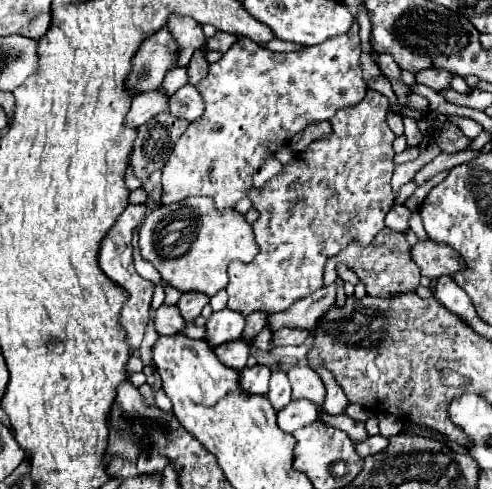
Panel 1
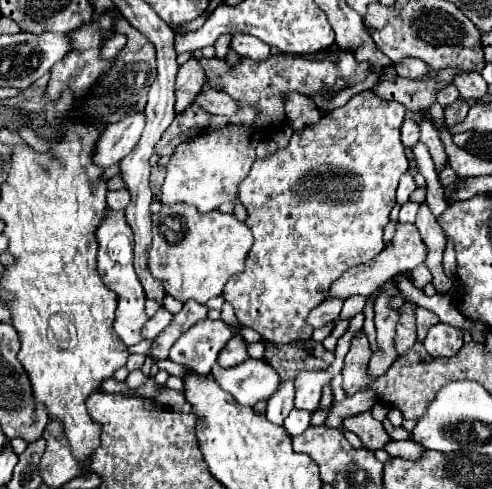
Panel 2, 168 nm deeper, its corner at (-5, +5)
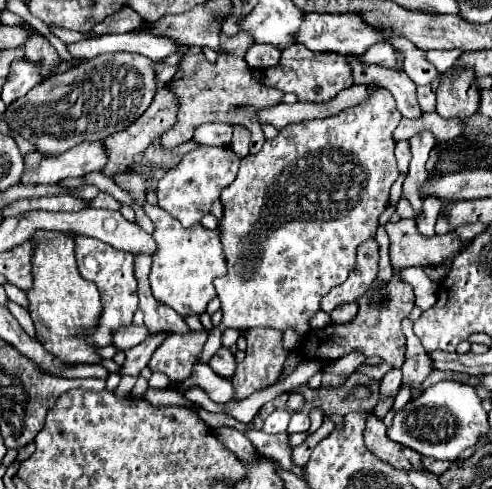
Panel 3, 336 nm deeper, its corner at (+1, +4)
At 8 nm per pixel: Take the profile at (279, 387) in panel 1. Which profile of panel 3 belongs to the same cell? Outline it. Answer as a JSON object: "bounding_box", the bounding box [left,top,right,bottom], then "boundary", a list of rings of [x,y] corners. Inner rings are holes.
{"bounding_box":[263,410,289,434],"boundary":[[[275,410],[273,414],[267,416],[265,424],[263,424],[263,432],[267,434],[281,434],[281,432],[287,432],[287,426],[289,426],[289,412],[287,410]]]}

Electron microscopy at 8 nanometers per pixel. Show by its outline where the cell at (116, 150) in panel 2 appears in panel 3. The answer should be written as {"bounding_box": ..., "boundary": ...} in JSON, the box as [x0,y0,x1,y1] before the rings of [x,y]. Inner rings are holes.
{"bounding_box":[21,142,107,184],"boundary":[[[83,142],[61,156],[43,156],[37,168],[25,170],[21,184],[59,184],[65,178],[79,178],[89,172],[97,172],[105,166],[107,154],[101,142]]]}

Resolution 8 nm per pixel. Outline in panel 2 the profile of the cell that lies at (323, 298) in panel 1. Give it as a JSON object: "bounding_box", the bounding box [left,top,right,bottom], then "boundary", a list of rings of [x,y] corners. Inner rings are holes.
{"bounding_box":[327,223,427,299],"boundary":[[[401,223],[397,225],[397,233],[393,237],[393,243],[389,247],[385,247],[375,259],[371,259],[371,263],[365,263],[365,265],[359,265],[359,267],[351,267],[351,271],[345,271],[333,285],[331,285],[331,291],[327,293],[327,299],[333,299],[333,297],[339,297],[339,299],[347,299],[351,295],[371,295],[379,285],[383,285],[387,279],[399,275],[399,273],[409,273],[413,271],[417,265],[421,265],[425,261],[425,253],[427,249],[423,247],[423,241],[421,241],[421,235],[417,231],[415,225],[411,223]]]}

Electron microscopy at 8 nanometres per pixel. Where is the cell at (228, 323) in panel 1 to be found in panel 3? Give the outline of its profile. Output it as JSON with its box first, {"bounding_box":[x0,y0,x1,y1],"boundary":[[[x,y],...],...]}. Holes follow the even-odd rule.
{"bounding_box":[149,330,209,382],"boundary":[[[205,330],[205,332],[167,336],[163,344],[153,352],[149,360],[149,368],[153,372],[165,374],[171,382],[185,380],[191,374],[195,360],[203,350],[207,334],[209,332]]]}

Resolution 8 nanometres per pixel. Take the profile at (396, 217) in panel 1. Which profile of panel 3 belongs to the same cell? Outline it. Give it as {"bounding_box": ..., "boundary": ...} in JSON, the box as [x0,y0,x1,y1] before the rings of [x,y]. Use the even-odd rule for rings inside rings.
{"bounding_box":[321,240,379,312],"boundary":[[[367,240],[365,244],[361,244],[361,248],[357,248],[357,264],[349,278],[323,296],[321,308],[325,312],[331,312],[335,306],[343,302],[353,302],[357,300],[357,296],[363,296],[369,290],[373,278],[377,276],[377,264],[379,264],[377,242]]]}

